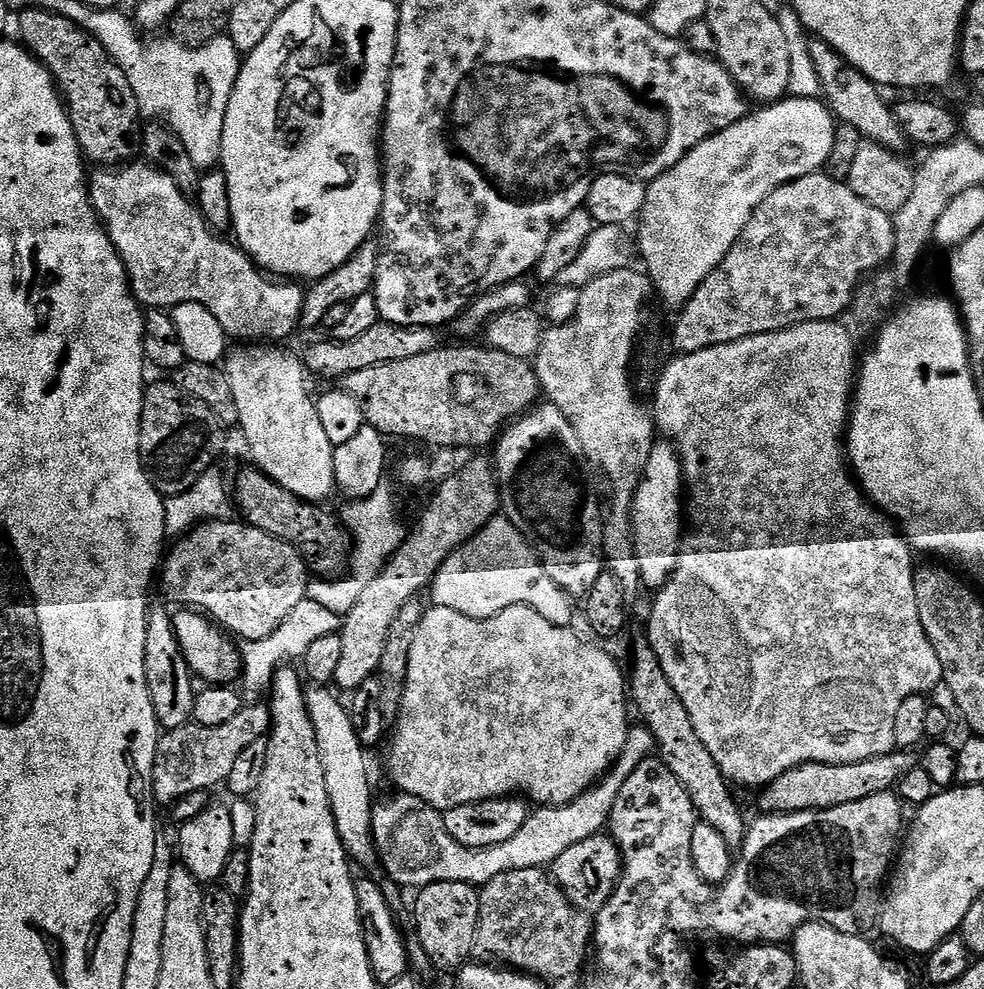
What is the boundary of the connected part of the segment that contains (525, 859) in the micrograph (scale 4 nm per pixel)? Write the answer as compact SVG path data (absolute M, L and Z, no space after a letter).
M644 726L629 727L628 741L622 754L616 759L615 764L600 777L599 781L584 791L578 798L574 798L568 804L555 806L540 806L531 814L523 817L522 823L513 832L510 838L498 842L489 848L464 848L457 843L444 826L443 815L437 809L430 807L422 798L417 796L405 796L395 794L389 800L384 800L372 809L372 841L376 844L376 854L379 867L384 867L384 872L396 884L404 888L419 890L434 882L462 882L473 886L489 884L494 878L526 868L544 868L551 866L565 850L575 846L577 842L586 842L586 838L599 836L608 828L608 815L612 813L614 798L618 798L618 790L622 788L622 782L634 772L643 760L649 759L654 752L653 736Z

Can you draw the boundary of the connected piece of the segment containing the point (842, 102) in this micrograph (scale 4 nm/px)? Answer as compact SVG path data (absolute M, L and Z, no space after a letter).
M812 38L808 41L810 60L814 64L814 71L820 83L820 90L823 99L832 115L841 124L854 126L854 130L860 132L861 137L868 138L872 128L896 128L896 120L892 117L890 104L880 97L881 89L872 83L856 69L853 64L843 60L827 42L819 38Z

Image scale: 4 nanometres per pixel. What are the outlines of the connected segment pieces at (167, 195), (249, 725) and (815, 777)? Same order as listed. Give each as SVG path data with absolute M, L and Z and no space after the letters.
M128 162L123 166L104 166L96 173L91 173L90 179L87 181L88 198L92 201L92 208L100 218L101 224L104 225L104 231L108 233L108 237L112 240L112 244L116 247L116 253L122 258L124 268L128 271L128 283L131 287L132 294L137 302L148 310L171 310L177 308L180 304L201 304L206 306L206 310L210 310L210 314L214 314L214 318L218 318L218 322L222 326L225 337L234 339L236 342L284 342L288 335L301 323L301 312L303 310L303 300L305 289L296 282L281 282L276 278L269 278L261 269L256 267L256 263L252 261L231 239L225 238L223 235L217 234L209 228L204 220L204 215L200 213L199 208L191 199L188 200L185 191L175 184L174 180L167 175L159 167L151 168L148 164L136 164L137 162Z
M261 702L253 708L245 707L230 722L213 728L202 728L189 722L183 728L165 731L156 741L156 757L152 760L152 778L150 792L160 804L172 804L183 796L192 796L203 788L212 788L215 784L223 785L228 779L230 766L234 758L242 754L246 746L261 739L272 724L267 703Z
M893 750L869 760L849 764L799 764L763 785L759 793L760 808L764 811L761 813L821 812L846 802L862 802L862 798L893 791L900 779L917 767L917 764L917 753L912 750Z

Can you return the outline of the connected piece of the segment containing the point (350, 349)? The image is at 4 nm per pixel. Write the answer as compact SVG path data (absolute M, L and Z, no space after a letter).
M380 321L370 327L359 338L350 342L326 340L312 345L302 354L303 364L309 373L316 373L326 378L343 378L364 368L374 367L382 363L390 363L402 359L423 355L437 348L435 331L432 328L404 328Z

